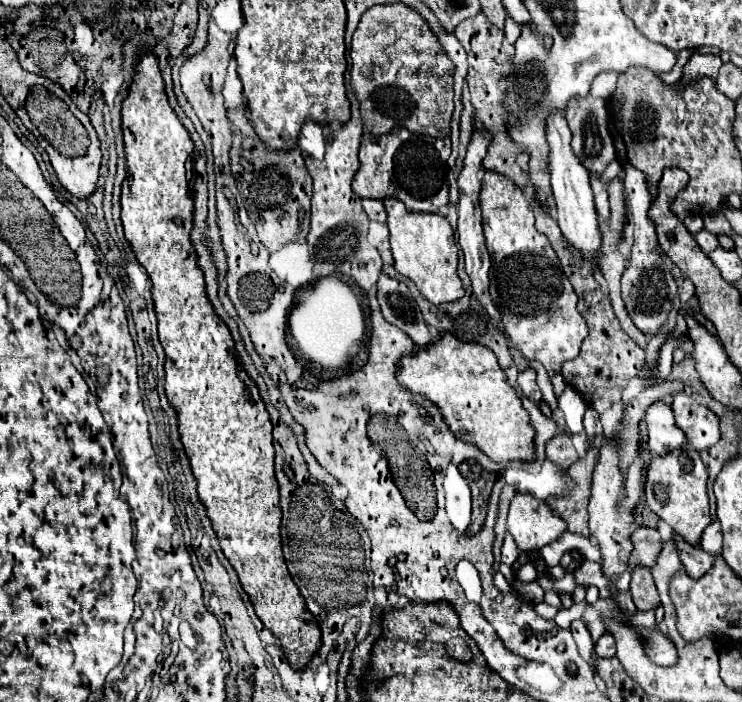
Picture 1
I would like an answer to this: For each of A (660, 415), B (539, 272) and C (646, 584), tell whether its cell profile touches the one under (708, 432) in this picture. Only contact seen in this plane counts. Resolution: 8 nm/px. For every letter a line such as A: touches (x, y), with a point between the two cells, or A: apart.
A: touches (678, 426)
B: apart
C: apart

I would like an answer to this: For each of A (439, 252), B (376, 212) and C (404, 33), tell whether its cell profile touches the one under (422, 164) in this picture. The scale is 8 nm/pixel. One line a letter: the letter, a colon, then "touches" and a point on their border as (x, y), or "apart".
A: touches (406, 208)
B: touches (372, 198)
C: touches (407, 130)

